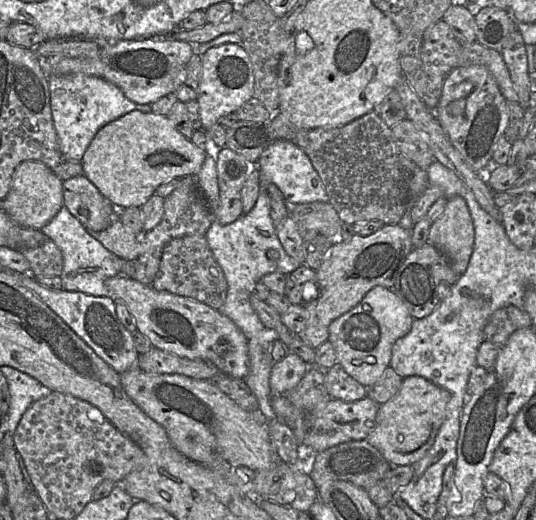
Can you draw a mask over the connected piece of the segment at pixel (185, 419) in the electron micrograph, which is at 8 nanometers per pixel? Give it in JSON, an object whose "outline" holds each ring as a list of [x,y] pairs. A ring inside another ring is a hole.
{"outline":[[[140,368],[120,374],[127,395],[166,431],[178,452],[203,466],[227,461],[252,470],[270,469],[278,463],[268,425],[256,421],[209,380],[181,374],[151,374]]]}

